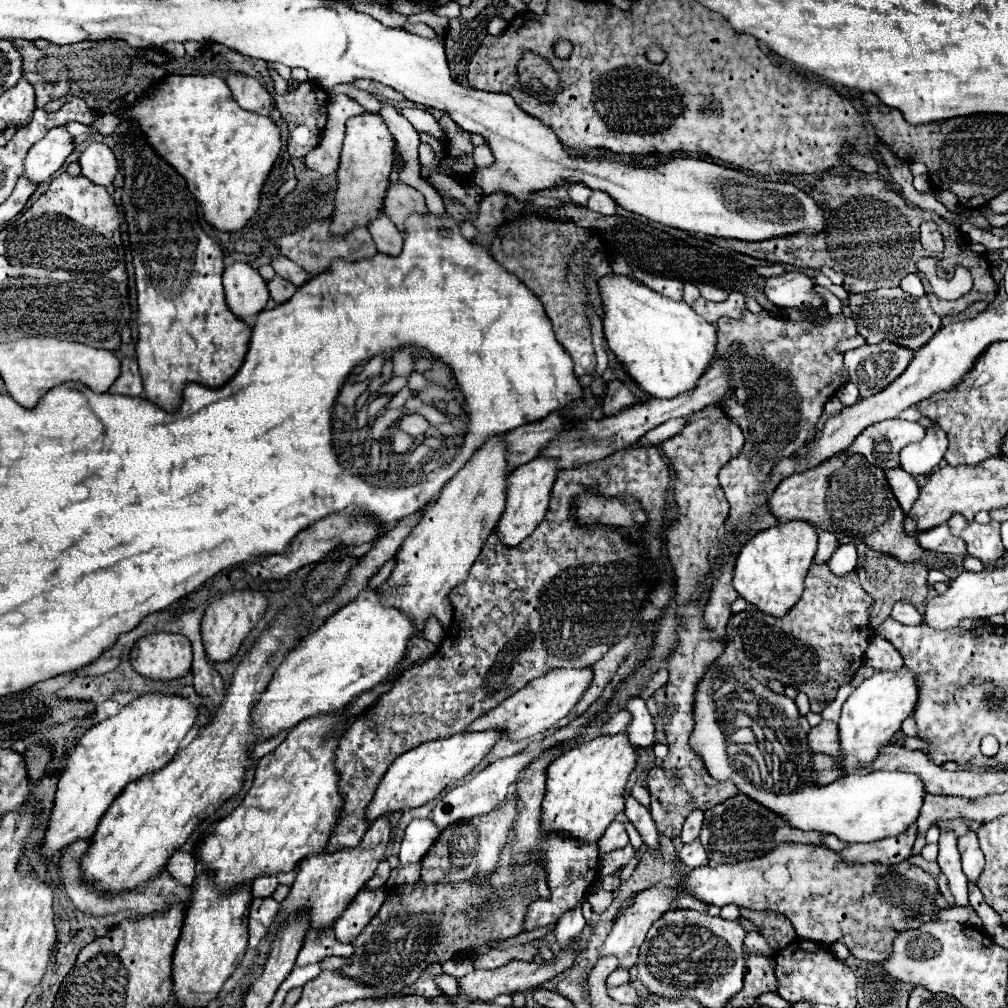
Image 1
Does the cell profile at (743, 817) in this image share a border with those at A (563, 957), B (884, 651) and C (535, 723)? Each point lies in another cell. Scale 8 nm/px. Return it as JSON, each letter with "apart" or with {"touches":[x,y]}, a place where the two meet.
{"A":"apart","B":"apart","C":"apart"}

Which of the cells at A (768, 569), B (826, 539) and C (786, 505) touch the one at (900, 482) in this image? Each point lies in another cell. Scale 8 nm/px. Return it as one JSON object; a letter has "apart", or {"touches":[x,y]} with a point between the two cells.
{"A":"apart","B":"apart","C":{"touches":[893,493]}}

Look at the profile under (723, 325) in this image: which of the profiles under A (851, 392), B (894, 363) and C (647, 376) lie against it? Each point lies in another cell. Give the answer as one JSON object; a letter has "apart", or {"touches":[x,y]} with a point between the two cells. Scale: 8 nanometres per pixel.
{"A":{"touches":[841,387]},"B":{"touches":[845,367]},"C":{"touches":[717,339]}}

